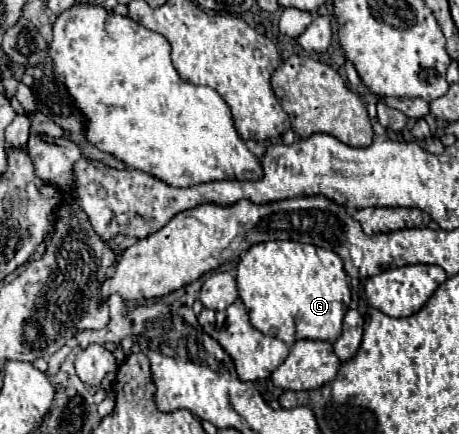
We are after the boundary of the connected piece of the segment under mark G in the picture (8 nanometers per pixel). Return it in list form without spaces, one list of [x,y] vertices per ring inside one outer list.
[[[268,241],[252,245],[238,263],[238,293],[252,325],[264,335],[292,345],[298,339],[334,343],[350,305],[350,283],[342,259],[328,249],[298,241]]]

